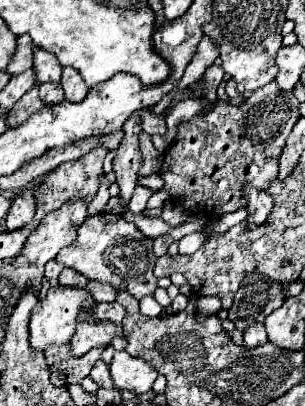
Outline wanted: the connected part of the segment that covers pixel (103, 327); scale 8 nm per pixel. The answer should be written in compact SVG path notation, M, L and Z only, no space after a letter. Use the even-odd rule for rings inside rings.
M94 312L84 320L78 320L78 328L70 340L70 350L74 352L74 356L84 356L90 348L96 346L106 346L110 344L110 340L114 336L124 336L122 334L122 326L108 322L108 320L94 320Z

